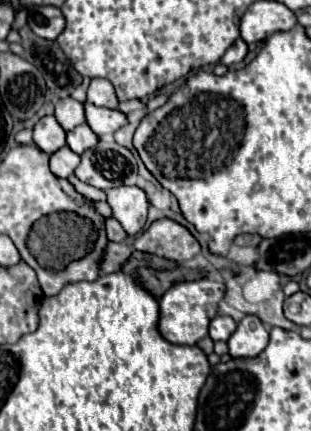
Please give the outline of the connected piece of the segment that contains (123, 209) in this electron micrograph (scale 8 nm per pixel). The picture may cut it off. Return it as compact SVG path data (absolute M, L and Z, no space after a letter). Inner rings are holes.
M136 186L112 188L106 192L106 202L112 208L112 216L120 222L128 236L136 236L144 228L150 206L144 190Z

